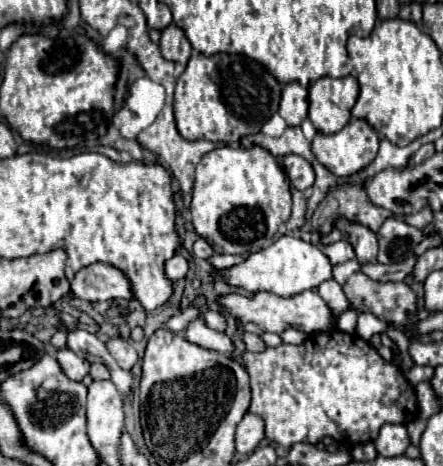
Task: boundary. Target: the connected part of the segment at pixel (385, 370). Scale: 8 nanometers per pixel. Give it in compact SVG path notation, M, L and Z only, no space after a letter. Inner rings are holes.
M337 328L317 332L317 336L307 336L299 346L281 344L259 354L245 352L243 362L249 372L253 392L249 412L263 418L267 438L285 450L297 442L315 444L323 436L331 436L343 446L373 442L383 424L409 424L419 416L415 388L407 382L403 372L393 362L383 360L377 350L357 334L345 334Z

